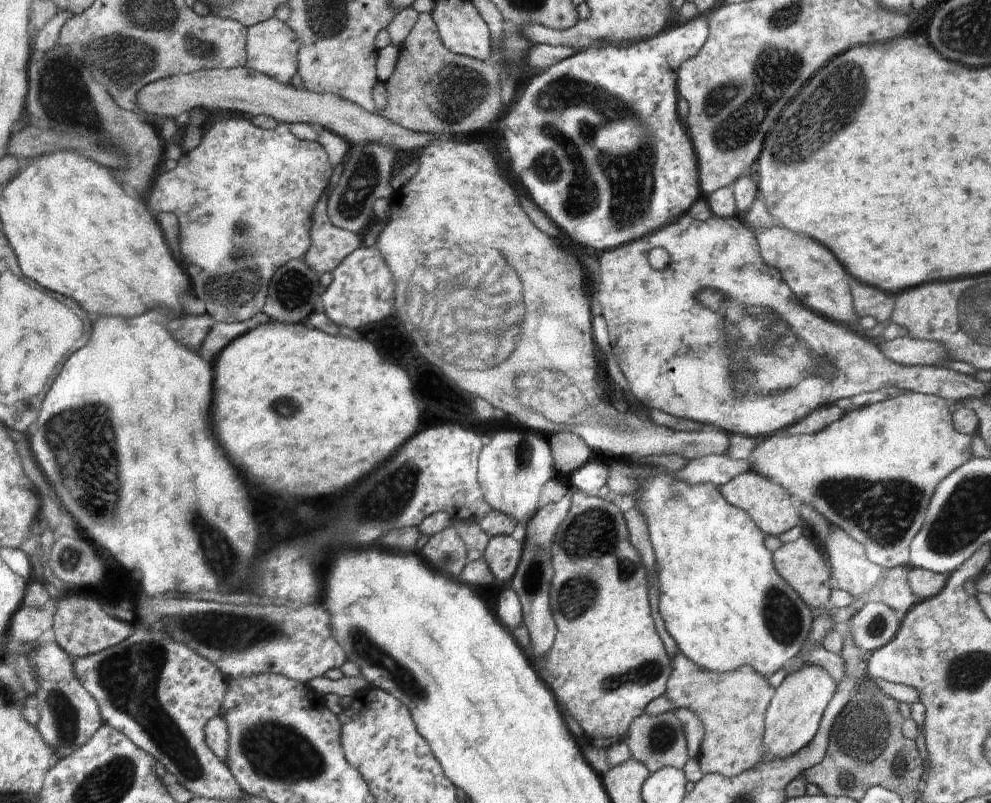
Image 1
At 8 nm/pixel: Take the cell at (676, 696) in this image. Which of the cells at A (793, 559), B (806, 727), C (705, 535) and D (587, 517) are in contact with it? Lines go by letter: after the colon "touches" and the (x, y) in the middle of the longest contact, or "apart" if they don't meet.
A: apart
B: touches (764, 730)
C: touches (724, 671)
D: touches (668, 681)

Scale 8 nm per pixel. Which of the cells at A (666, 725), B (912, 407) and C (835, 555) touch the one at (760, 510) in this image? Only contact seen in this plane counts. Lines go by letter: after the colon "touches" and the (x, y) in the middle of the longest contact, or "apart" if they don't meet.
A: apart
B: touches (767, 478)
C: apart

